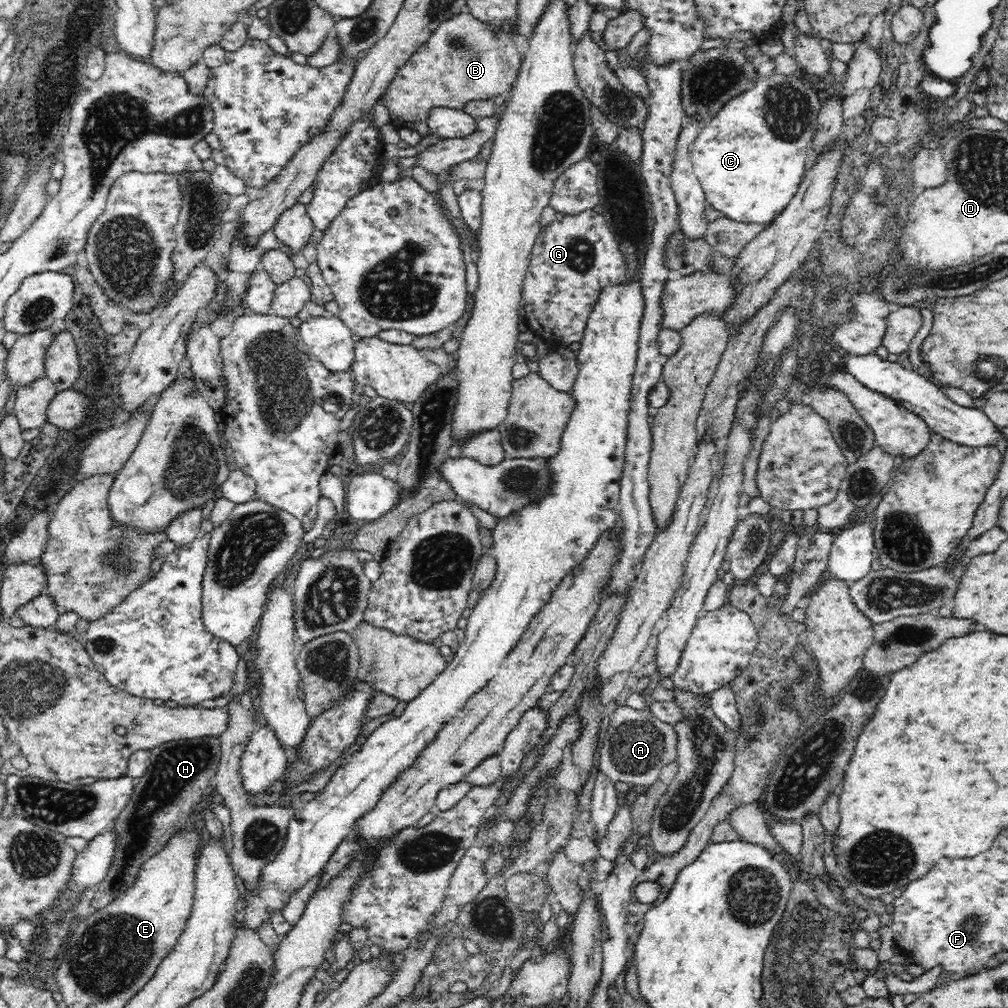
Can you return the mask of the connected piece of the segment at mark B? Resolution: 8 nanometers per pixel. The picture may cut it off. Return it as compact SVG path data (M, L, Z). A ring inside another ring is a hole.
M460 13L442 22L430 38L410 56L410 60L406 60L406 64L400 67L386 90L382 101L390 114L390 124L397 129L412 128L414 123L428 124L434 109L463 111L471 101L506 98L517 79L522 60L512 37L510 31L492 28L486 21L476 19L470 13Z

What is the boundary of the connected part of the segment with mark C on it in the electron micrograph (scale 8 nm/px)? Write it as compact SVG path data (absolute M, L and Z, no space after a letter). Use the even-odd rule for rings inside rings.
M772 75L766 80L758 78L752 88L742 92L738 97L726 101L726 104L720 108L720 112L716 112L716 116L712 120L708 120L708 124L703 124L701 132L698 134L693 145L691 160L693 163L693 172L697 180L701 183L701 187L705 192L707 203L712 205L716 210L720 210L722 216L742 221L745 223L756 223L768 226L781 212L786 208L786 205L792 200L796 194L798 186L802 183L805 172L812 159L812 140L817 134L818 118L821 115L823 108L823 94L819 87L808 86L797 78L795 75Z

